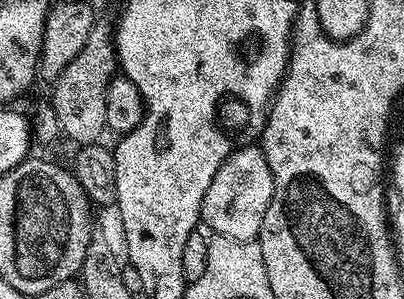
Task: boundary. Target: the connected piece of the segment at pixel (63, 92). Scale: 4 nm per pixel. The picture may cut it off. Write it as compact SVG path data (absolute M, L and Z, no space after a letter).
M96 18L85 46L55 80L51 91L49 106L55 111L60 132L75 142L75 145L98 143L107 131L105 121L105 89L109 89L109 81L117 74L115 57L115 36L112 20Z

